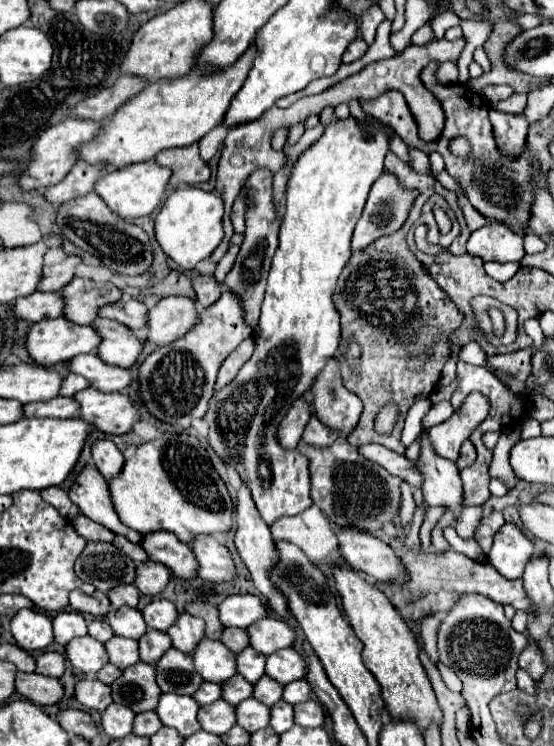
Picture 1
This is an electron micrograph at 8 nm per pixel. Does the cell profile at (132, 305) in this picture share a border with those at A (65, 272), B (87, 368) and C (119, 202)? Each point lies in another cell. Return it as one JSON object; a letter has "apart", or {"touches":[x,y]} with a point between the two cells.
{"A":"apart","B":"apart","C":"apart"}

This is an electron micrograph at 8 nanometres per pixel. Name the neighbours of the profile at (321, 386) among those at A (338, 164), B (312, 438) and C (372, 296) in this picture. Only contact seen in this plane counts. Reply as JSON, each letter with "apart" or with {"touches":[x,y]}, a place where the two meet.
{"A":{"touches":[319,374]},"B":{"touches":[324,425]},"C":{"touches":[349,391]}}

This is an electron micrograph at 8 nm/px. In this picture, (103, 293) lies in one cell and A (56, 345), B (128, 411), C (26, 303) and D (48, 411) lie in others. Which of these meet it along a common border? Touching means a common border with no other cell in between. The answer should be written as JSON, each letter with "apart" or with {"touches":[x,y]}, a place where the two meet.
{"A":{"touches":[75,321]},"B":"apart","C":{"touches":[63,301]},"D":"apart"}

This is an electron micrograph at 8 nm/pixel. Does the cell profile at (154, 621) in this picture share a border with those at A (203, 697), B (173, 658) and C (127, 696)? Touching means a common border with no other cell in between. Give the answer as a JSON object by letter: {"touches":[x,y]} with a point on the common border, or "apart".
{"A":"apart","B":"apart","C":"apart"}

